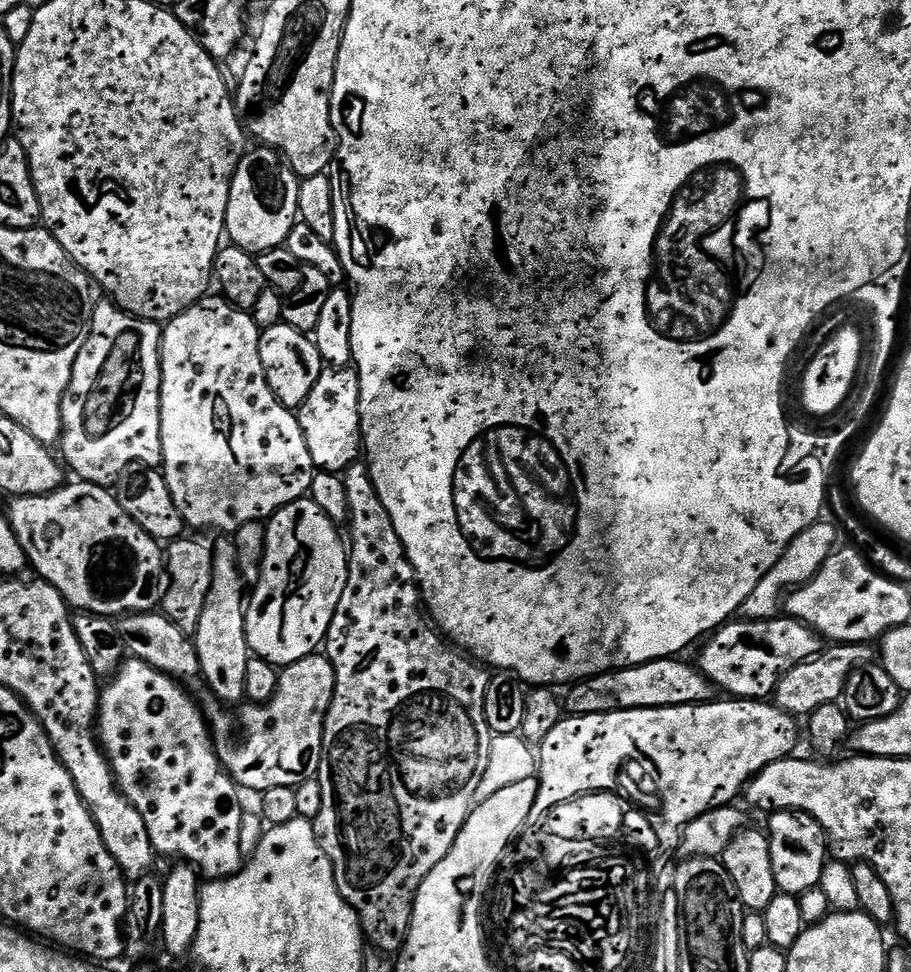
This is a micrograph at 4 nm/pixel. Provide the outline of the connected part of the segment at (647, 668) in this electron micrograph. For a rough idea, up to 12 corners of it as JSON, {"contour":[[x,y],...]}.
{"contour":[[655,660],[579,681],[569,716],[708,703],[695,663]]}

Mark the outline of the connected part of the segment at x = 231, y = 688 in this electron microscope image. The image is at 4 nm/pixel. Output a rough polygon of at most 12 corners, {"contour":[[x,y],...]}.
{"contour":[[215,541],[194,643],[225,706],[246,697],[246,592],[235,543]]}

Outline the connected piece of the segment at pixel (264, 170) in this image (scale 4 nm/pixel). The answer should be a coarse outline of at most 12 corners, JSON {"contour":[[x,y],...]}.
{"contour":[[272,148],[245,151],[226,236],[253,254],[287,245],[301,177]]}

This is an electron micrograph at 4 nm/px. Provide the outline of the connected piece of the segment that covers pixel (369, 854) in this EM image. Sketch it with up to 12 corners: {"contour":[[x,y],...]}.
{"contour":[[343,473],[314,823],[396,954],[477,803],[490,672]]}

